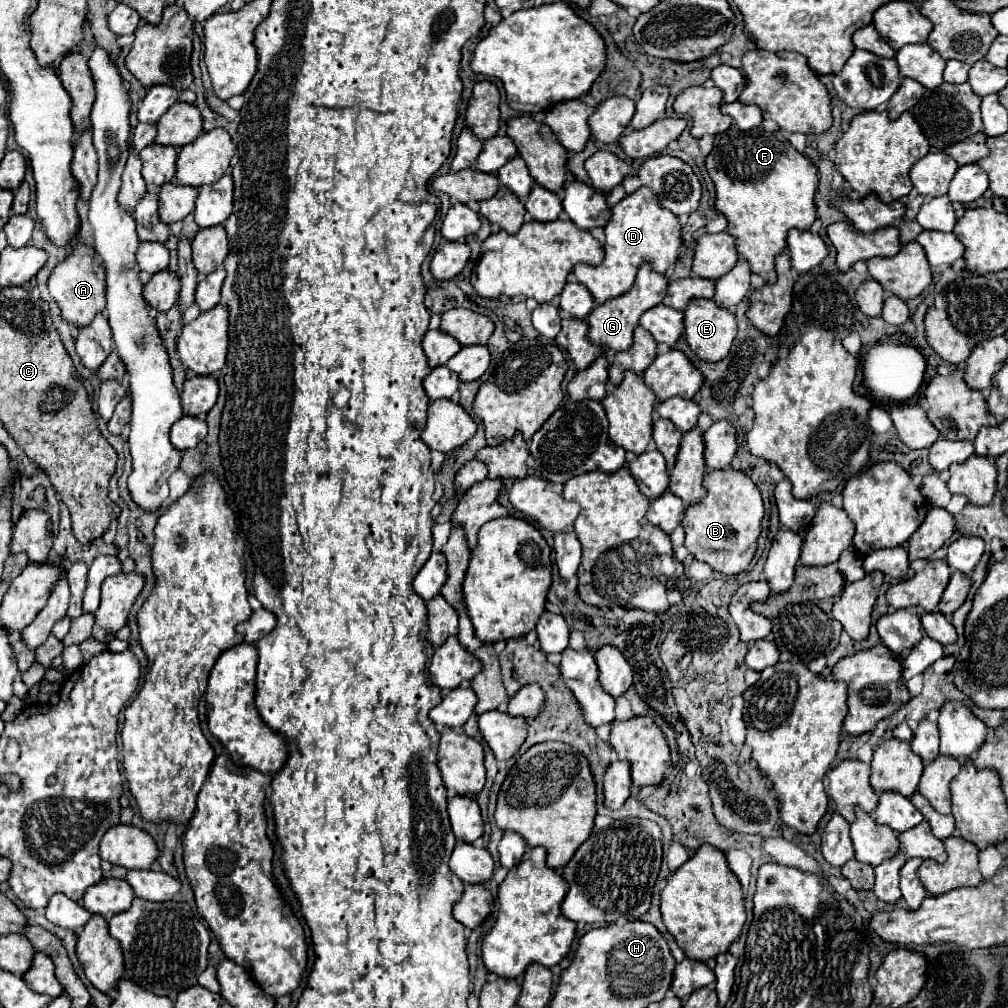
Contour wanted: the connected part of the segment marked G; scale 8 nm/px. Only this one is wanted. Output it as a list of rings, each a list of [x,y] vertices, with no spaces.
[[[641,266],[637,280],[635,280],[635,286],[627,294],[623,294],[619,298],[611,298],[611,302],[605,302],[605,304],[597,306],[595,310],[591,310],[591,314],[589,314],[589,338],[591,338],[591,342],[605,348],[605,350],[613,350],[613,352],[629,350],[633,344],[633,330],[639,324],[641,314],[645,310],[653,308],[655,304],[663,302],[665,292],[667,292],[667,284],[669,282],[667,282],[665,274],[655,274],[651,270],[651,266]]]

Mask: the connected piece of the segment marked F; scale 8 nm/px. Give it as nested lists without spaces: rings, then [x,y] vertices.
[[[731,126],[729,130],[715,136],[713,150],[705,158],[705,166],[717,190],[715,208],[725,214],[729,222],[727,232],[735,238],[737,252],[749,262],[755,274],[763,276],[765,282],[775,282],[777,274],[773,262],[775,256],[785,248],[787,230],[807,230],[817,218],[813,202],[813,196],[817,192],[817,168],[803,154],[799,154],[779,132],[765,132],[759,128],[743,132],[737,126]]]

